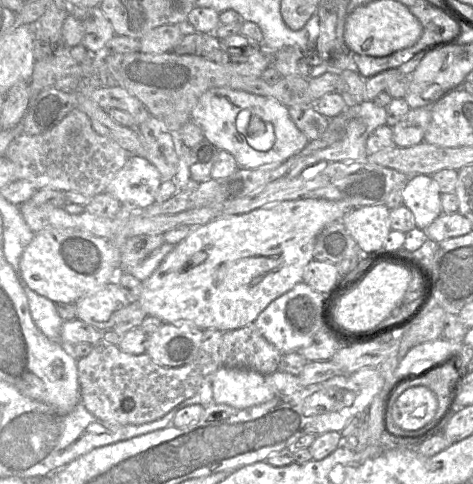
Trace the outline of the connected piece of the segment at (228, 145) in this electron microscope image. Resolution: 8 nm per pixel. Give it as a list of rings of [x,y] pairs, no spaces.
[[[217,87],[207,90],[193,109],[191,120],[201,127],[208,141],[218,150],[222,149],[231,153],[242,168],[253,169],[266,165],[278,165],[302,150],[310,141],[291,119],[289,107],[273,98],[230,88]]]

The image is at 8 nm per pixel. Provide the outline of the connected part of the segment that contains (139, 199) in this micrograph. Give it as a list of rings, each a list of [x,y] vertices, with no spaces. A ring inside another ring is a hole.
[[[130,154],[104,192],[117,198],[121,204],[147,208],[156,202],[162,181],[159,170],[151,162],[139,154]]]

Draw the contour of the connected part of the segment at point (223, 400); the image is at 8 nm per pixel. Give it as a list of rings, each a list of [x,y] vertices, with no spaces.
[[[221,366],[213,375],[213,401],[216,404],[226,404],[237,409],[245,409],[272,400],[275,393],[268,385],[268,377],[248,369],[229,368]]]

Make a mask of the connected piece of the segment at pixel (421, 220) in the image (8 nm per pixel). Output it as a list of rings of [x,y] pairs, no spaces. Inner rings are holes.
[[[431,175],[409,176],[403,188],[403,205],[413,213],[416,228],[425,230],[442,214],[441,195]]]

